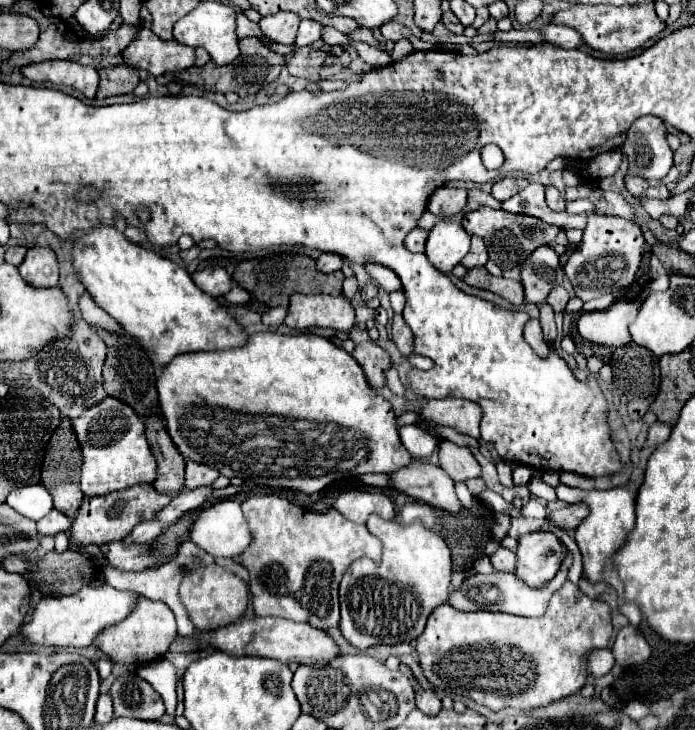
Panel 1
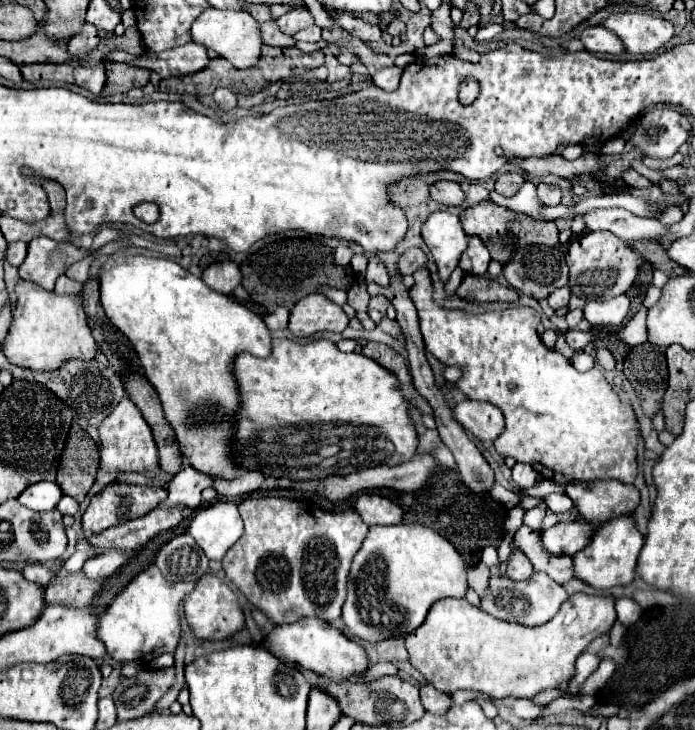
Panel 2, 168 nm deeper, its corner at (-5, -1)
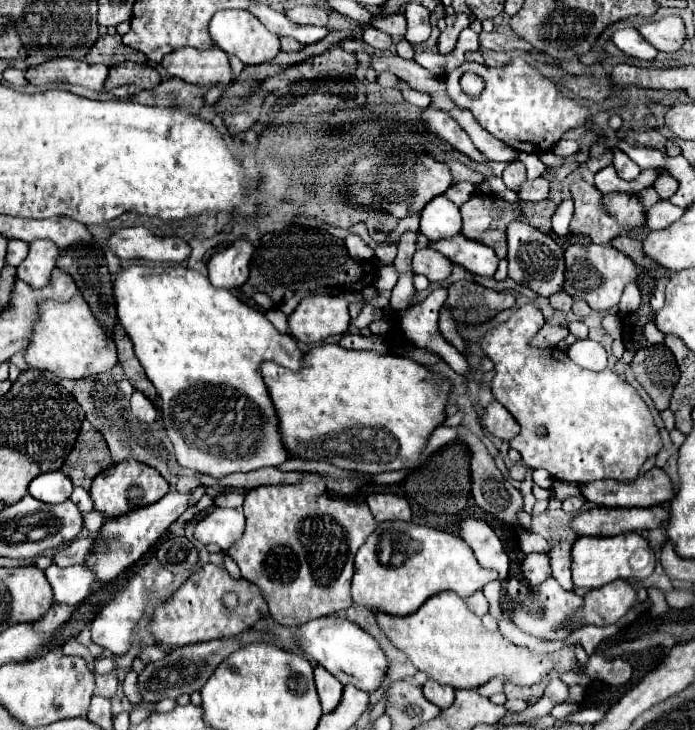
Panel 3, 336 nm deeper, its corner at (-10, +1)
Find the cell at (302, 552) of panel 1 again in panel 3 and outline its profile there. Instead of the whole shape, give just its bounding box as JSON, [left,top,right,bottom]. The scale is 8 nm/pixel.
[229,473,377,627]

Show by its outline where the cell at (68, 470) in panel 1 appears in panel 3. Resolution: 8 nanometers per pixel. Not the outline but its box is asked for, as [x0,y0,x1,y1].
[61,421,113,491]

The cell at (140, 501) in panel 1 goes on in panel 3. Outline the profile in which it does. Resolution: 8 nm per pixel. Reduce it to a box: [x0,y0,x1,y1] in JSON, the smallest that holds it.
[89,459,169,517]

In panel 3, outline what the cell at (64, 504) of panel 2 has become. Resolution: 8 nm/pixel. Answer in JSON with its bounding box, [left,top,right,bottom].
[71,487,93,511]

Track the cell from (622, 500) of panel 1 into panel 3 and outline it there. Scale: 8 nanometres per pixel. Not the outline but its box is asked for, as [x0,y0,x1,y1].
[571,533,655,589]

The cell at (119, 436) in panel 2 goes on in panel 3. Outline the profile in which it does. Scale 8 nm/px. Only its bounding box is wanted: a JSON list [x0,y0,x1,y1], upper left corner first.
[131,391,157,423]

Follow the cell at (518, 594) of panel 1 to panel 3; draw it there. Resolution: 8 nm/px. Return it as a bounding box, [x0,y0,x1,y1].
[507,577,583,639]

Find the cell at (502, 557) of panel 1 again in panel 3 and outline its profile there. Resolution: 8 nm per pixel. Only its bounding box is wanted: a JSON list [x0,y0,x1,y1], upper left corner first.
[523,553,551,587]

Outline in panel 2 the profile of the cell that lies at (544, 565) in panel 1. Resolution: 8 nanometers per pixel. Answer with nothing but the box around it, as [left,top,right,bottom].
[540,521,596,555]

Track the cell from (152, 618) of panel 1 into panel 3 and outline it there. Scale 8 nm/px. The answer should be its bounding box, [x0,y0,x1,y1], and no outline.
[91,557,173,655]

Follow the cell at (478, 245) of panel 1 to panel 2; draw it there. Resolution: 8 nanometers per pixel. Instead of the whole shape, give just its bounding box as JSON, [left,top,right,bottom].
[458,235,490,275]

